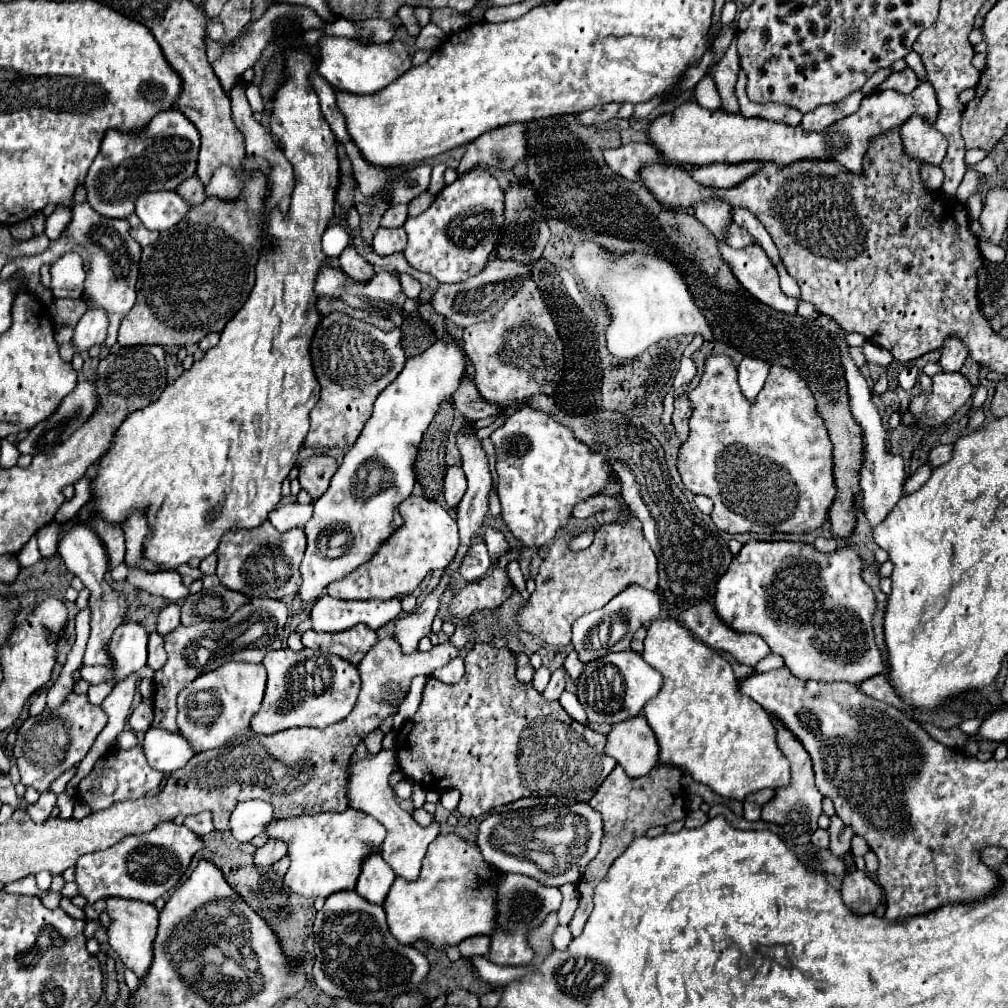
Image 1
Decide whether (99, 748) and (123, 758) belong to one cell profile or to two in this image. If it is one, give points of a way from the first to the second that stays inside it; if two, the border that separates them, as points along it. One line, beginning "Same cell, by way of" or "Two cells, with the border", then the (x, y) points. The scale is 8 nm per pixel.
Two cells, with the border (76, 798), (79, 781), (86, 777), (95, 766), (95, 763), (113, 747)

